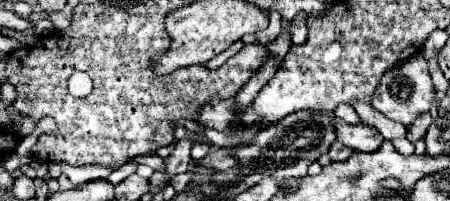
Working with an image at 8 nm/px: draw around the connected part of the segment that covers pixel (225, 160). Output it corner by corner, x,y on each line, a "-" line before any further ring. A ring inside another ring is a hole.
218,149
216,151
208,153
203,159
196,162
202,166
209,166
209,168
215,168
218,171
226,171
239,164
239,161
232,156
225,149

